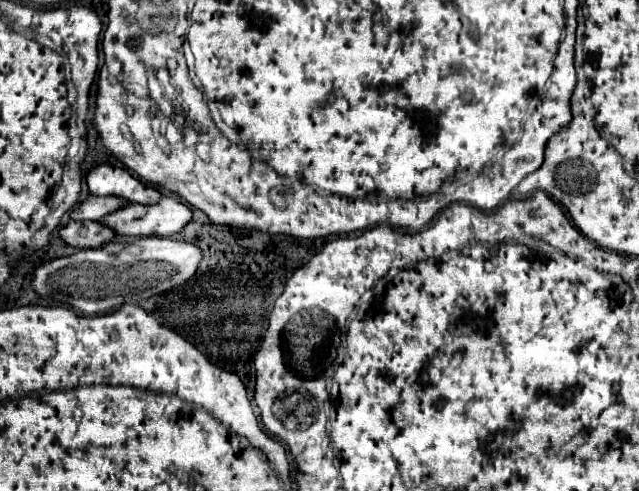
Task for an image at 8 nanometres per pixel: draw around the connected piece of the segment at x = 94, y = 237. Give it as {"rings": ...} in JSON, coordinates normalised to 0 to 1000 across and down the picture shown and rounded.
{"rings":[[[110,450],[94,466],[94,487],[122,507],[160,503],[175,483],[175,470],[169,470],[169,462],[156,462],[153,450]]]}

